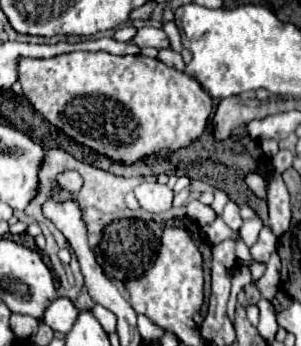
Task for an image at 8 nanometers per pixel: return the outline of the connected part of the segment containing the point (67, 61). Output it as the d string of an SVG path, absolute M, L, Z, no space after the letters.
M74 51L50 59L22 59L18 61L18 83L28 101L48 123L64 131L76 143L120 165L132 165L158 151L178 151L192 145L206 131L212 113L212 97L194 77L146 55Z

